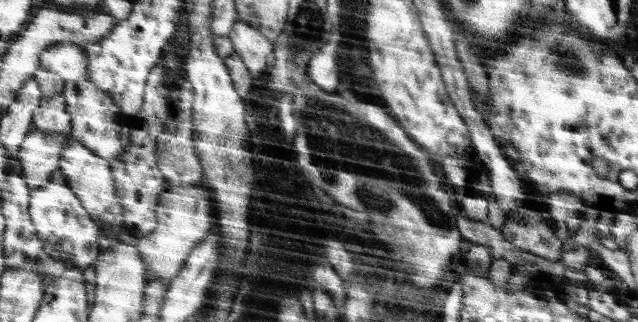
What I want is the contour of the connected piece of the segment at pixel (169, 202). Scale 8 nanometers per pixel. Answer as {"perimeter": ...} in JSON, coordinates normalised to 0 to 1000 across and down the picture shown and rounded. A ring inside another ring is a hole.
{"perimeter":[[[310,568],[310,581],[266,581],[266,593],[260,587],[254,599],[251,624],[246,630],[246,705],[232,730],[219,733],[223,742],[216,748],[216,780],[223,780],[223,804],[229,804],[229,823],[238,848],[270,866],[290,823],[288,804],[298,792],[298,780],[326,736],[332,711],[335,637],[326,581],[317,568]]]}

